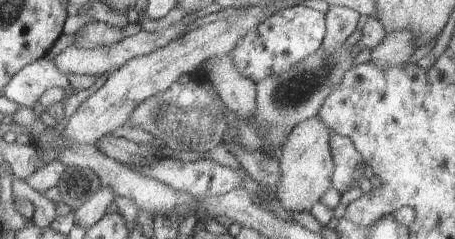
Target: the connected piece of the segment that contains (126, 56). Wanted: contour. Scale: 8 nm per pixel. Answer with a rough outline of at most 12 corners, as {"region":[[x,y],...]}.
{"region":[[183,21],[140,30],[110,46],[66,47],[54,59],[64,75],[101,76],[167,45]]}

